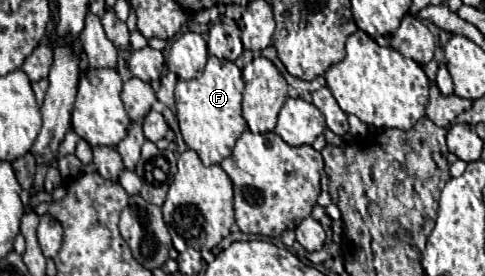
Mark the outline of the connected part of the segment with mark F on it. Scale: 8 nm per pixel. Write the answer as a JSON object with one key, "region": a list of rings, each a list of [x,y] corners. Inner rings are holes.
{"region":[[[209,57],[203,73],[189,81],[177,81],[175,103],[177,119],[183,141],[189,149],[197,151],[203,165],[217,165],[231,155],[237,137],[247,129],[241,117],[241,97],[243,97],[241,71],[233,61]]]}

